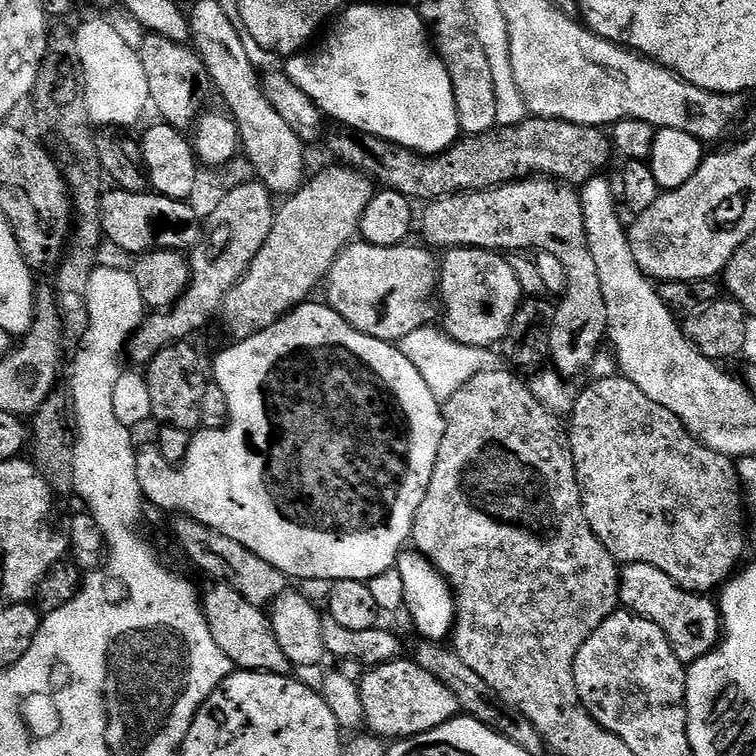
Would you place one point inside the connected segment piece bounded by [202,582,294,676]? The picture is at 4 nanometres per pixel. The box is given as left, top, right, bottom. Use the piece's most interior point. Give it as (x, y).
(244, 632)

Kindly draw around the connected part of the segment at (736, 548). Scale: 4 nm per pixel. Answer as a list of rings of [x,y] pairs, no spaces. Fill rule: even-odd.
[[[622,374],[601,376],[591,381],[589,388],[584,388],[575,397],[570,413],[572,425],[566,428],[568,447],[572,449],[572,460],[576,463],[576,481],[580,487],[580,501],[586,514],[586,522],[590,530],[606,546],[606,550],[621,565],[649,564],[662,574],[666,574],[685,592],[708,594],[719,589],[721,585],[732,579],[734,573],[741,567],[740,559],[744,556],[744,512],[746,513],[746,497],[742,491],[740,476],[736,473],[733,457],[723,456],[710,450],[699,440],[695,440],[691,432],[686,431],[682,422],[666,406],[658,406],[658,402],[646,398],[634,382],[630,382]]]

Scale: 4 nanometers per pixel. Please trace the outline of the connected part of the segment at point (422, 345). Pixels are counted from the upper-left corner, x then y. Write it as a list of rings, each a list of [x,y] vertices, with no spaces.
[[[436,326],[419,328],[406,334],[406,338],[398,342],[398,347],[402,354],[406,354],[406,358],[410,358],[410,362],[414,362],[418,374],[422,374],[426,381],[426,386],[430,386],[430,394],[434,394],[434,398],[441,402],[454,398],[454,394],[458,394],[458,390],[462,390],[462,386],[470,382],[470,378],[489,371],[496,360],[495,351],[466,346],[457,340],[451,340],[447,332]]]

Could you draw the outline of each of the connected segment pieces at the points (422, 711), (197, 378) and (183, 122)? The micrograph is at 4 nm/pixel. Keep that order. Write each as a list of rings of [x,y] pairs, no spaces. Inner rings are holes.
[[[397,658],[388,664],[380,664],[377,668],[367,669],[358,681],[364,710],[363,727],[373,736],[377,736],[385,742],[395,742],[401,738],[426,734],[430,730],[456,719],[462,712],[459,700],[454,696],[454,691],[448,689],[438,678],[416,664],[415,659],[404,659]]]
[[[181,342],[178,344],[171,344],[163,348],[149,364],[146,365],[146,375],[148,377],[148,385],[150,386],[150,406],[152,407],[152,420],[160,426],[167,426],[169,428],[177,428],[178,430],[186,430],[189,434],[195,433],[202,424],[202,400],[206,395],[206,390],[210,383],[210,364],[200,357],[200,352],[196,348],[191,348],[191,343]]]
[[[151,34],[143,37],[145,40],[138,44],[140,53],[140,61],[142,62],[142,70],[146,70],[146,86],[150,86],[150,94],[148,99],[151,107],[156,108],[156,112],[163,123],[174,126],[181,130],[192,130],[196,127],[196,121],[200,119],[205,111],[204,99],[207,98],[208,92],[213,91],[212,79],[206,70],[206,66],[202,62],[202,58],[196,52],[195,48],[188,44],[179,44],[178,42],[170,42],[170,38],[162,38]]]

